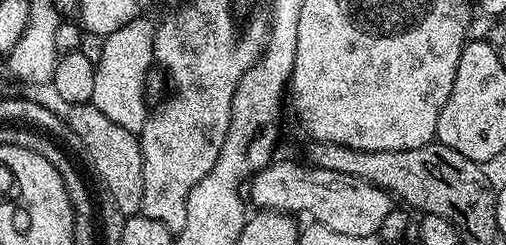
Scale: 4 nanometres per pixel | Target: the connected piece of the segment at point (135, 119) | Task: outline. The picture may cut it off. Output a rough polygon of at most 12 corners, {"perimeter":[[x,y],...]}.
{"perimeter":[[153,20],[103,36],[92,104],[139,133],[154,67]]}

